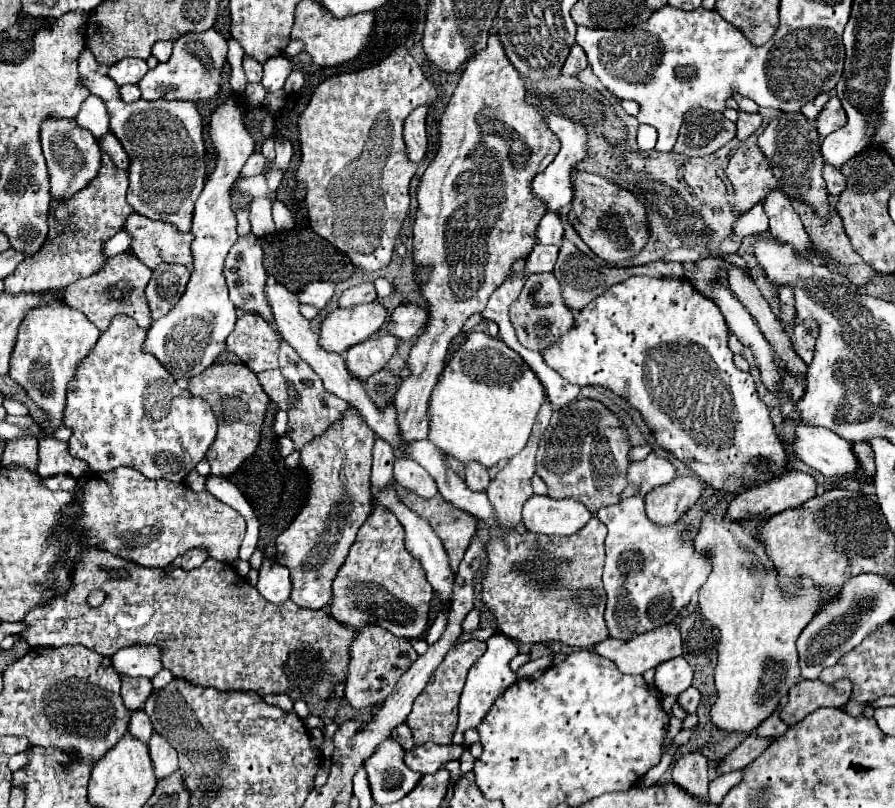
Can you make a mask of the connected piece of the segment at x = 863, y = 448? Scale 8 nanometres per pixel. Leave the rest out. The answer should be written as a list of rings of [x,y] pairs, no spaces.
[[[853,444],[853,450],[855,450],[857,460],[865,468],[865,472],[871,476],[873,468],[875,468],[875,464],[873,464],[873,448],[869,448],[869,444]]]

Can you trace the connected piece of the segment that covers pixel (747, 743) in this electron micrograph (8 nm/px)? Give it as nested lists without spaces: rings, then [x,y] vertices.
[[[751,734],[747,736],[733,752],[729,752],[725,756],[725,760],[719,764],[717,774],[727,774],[739,768],[745,768],[747,764],[751,764],[757,756],[761,756],[763,748],[769,748],[769,744],[773,744],[775,736],[759,736],[759,734]]]

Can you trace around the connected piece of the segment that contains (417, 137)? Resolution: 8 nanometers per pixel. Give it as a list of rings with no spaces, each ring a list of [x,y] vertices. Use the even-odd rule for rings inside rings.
[[[423,104],[415,108],[407,120],[405,120],[405,144],[407,144],[407,154],[413,162],[421,162],[427,152],[427,112],[429,104]]]

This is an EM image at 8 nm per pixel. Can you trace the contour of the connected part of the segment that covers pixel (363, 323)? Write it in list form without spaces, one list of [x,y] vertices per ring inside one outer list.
[[[377,300],[353,308],[337,308],[321,324],[321,346],[329,352],[343,354],[377,332],[385,318],[387,308]]]

